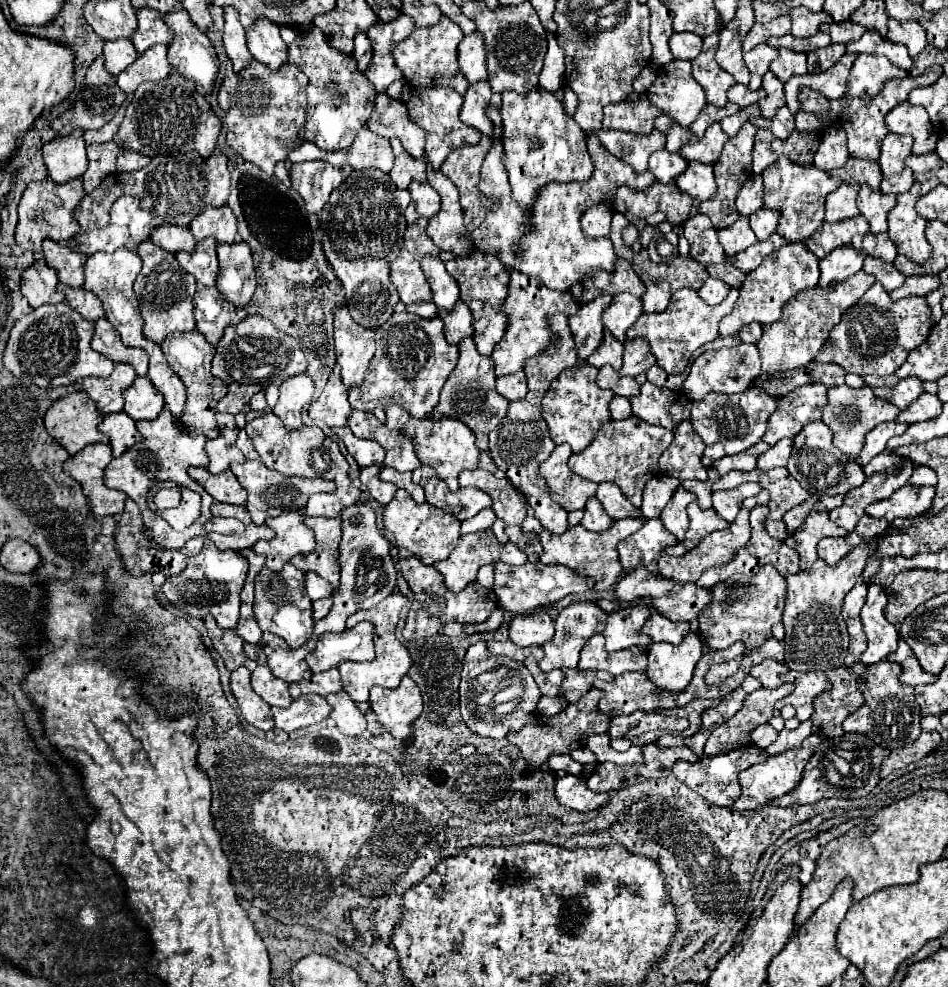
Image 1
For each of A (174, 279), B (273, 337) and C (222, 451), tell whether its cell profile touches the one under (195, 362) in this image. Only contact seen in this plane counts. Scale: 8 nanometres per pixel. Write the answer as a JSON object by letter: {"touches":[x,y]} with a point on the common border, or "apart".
{"A":{"touches":[176,331]},"B":{"touches":[219,378]},"C":{"touches":[217,427]}}

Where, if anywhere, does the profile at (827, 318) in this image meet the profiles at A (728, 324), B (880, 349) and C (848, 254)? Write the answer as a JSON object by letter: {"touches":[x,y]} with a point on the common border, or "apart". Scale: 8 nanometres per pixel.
{"A":{"touches":[786,302]},"B":{"touches":[841,317]},"C":{"touches":[841,281]}}

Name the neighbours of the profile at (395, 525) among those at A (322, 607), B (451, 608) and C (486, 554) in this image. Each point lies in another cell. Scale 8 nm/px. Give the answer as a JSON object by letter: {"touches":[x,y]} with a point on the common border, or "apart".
{"A":"apart","B":{"touches":[416,556]},"C":{"touches":[451,551]}}

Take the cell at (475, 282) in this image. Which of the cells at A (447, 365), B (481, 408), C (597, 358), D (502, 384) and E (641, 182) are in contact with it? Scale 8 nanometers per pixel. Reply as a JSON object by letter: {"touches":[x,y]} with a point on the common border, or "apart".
{"A":"apart","B":{"touches":[478,350]},"C":"apart","D":"apart","E":{"touches":[492,255]}}

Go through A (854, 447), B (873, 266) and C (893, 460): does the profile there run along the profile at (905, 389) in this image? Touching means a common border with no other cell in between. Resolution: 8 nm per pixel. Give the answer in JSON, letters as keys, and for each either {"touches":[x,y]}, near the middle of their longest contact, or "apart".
{"A":{"touches":[885,400]},"B":"apart","C":"apart"}

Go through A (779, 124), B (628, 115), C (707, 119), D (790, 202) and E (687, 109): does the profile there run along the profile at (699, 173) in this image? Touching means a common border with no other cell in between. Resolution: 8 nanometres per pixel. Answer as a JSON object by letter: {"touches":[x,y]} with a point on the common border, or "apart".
{"A":"apart","B":"apart","C":"apart","D":"apart","E":"apart"}

